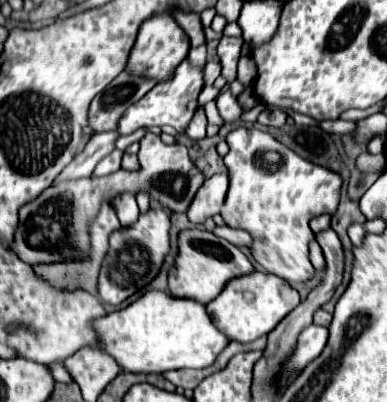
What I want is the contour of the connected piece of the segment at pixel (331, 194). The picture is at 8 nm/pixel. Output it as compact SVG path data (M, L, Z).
M236 128L226 136L230 146L224 164L230 174L230 190L222 208L222 218L232 228L254 234L252 254L270 274L288 282L306 282L314 276L308 258L308 242L314 232L308 222L324 212L336 212L342 178L322 166L306 162L274 136L262 130Z

